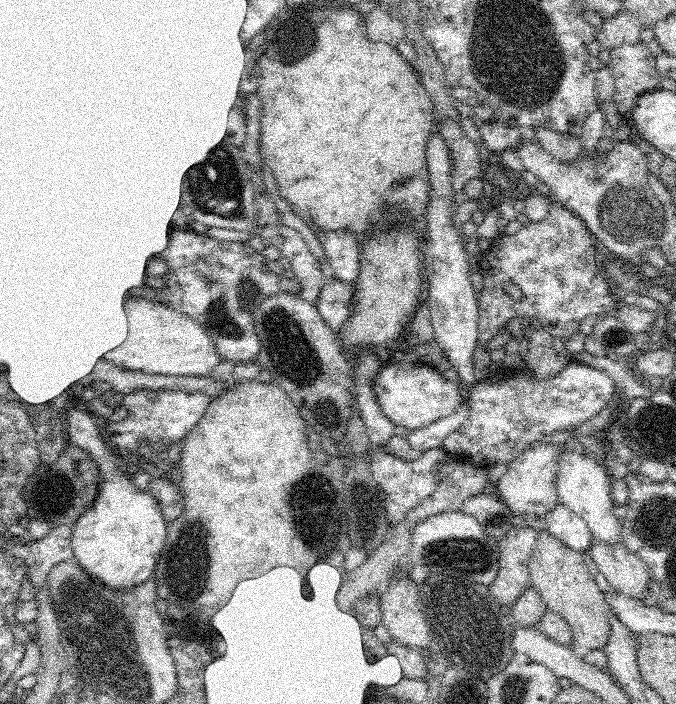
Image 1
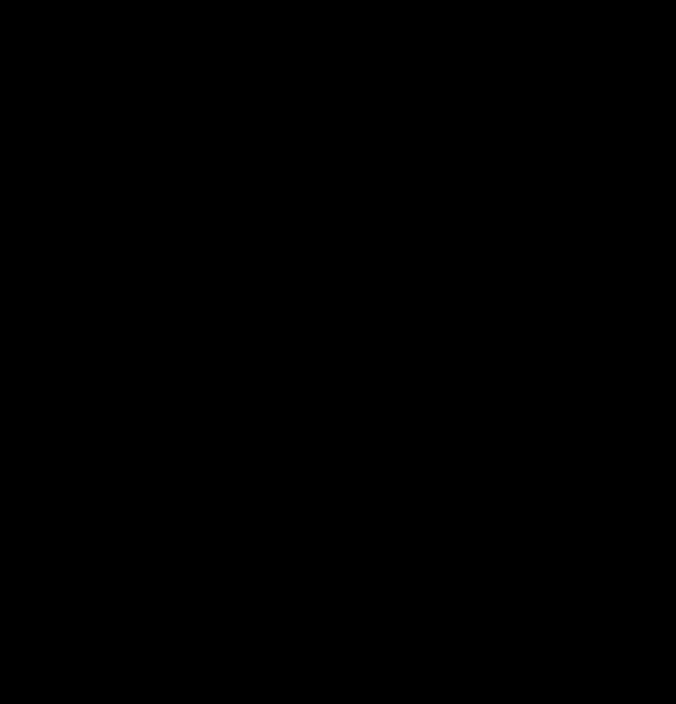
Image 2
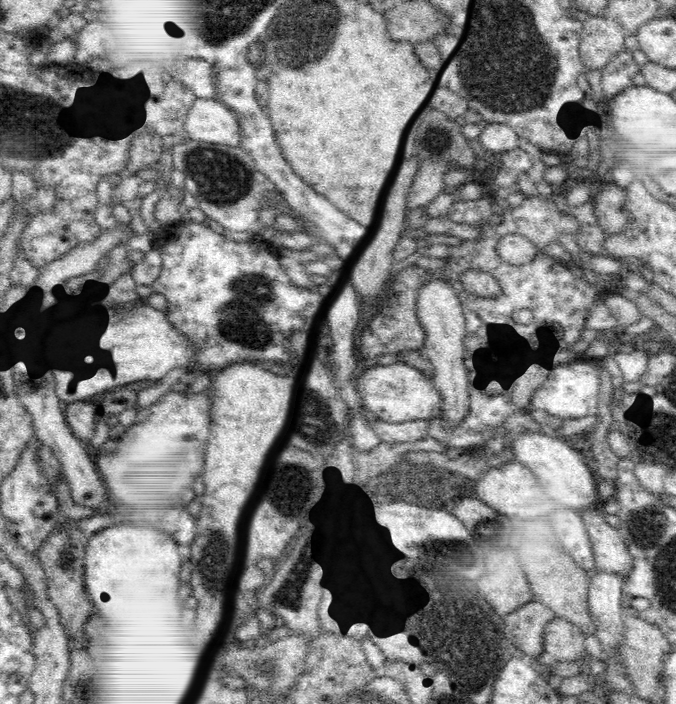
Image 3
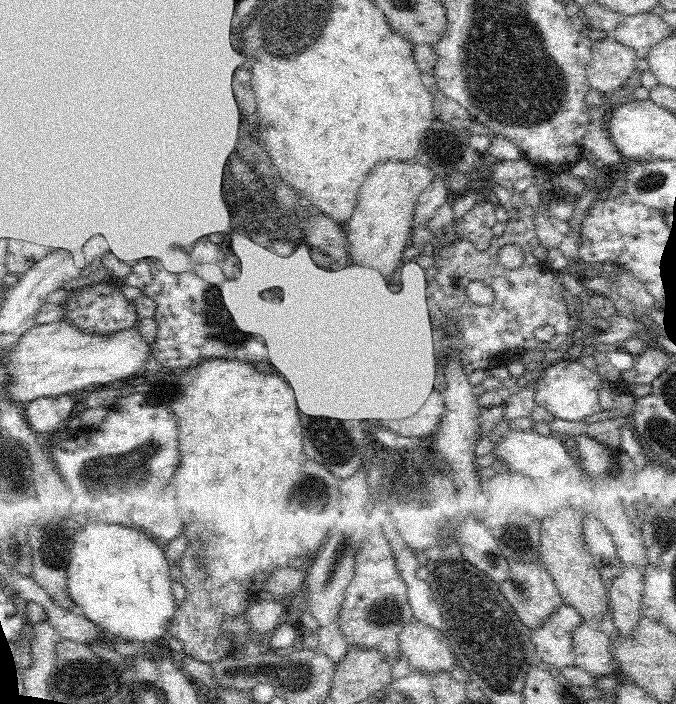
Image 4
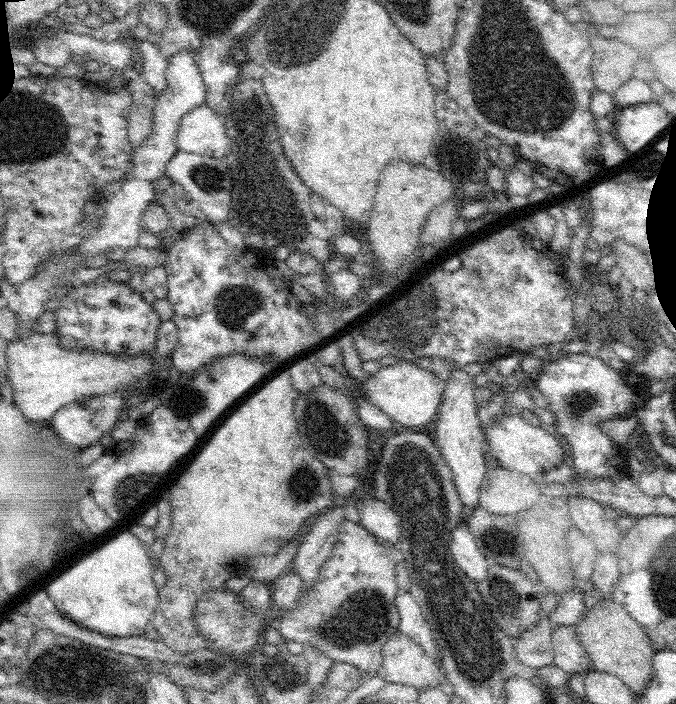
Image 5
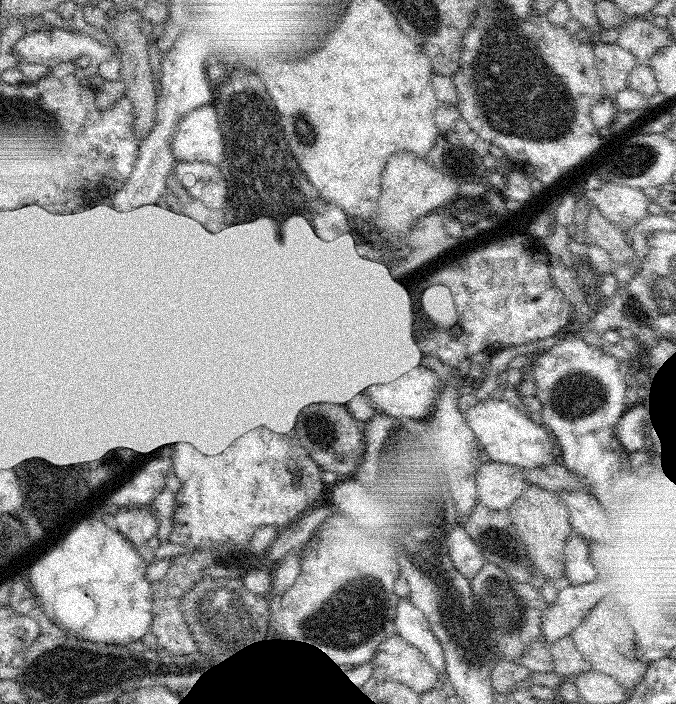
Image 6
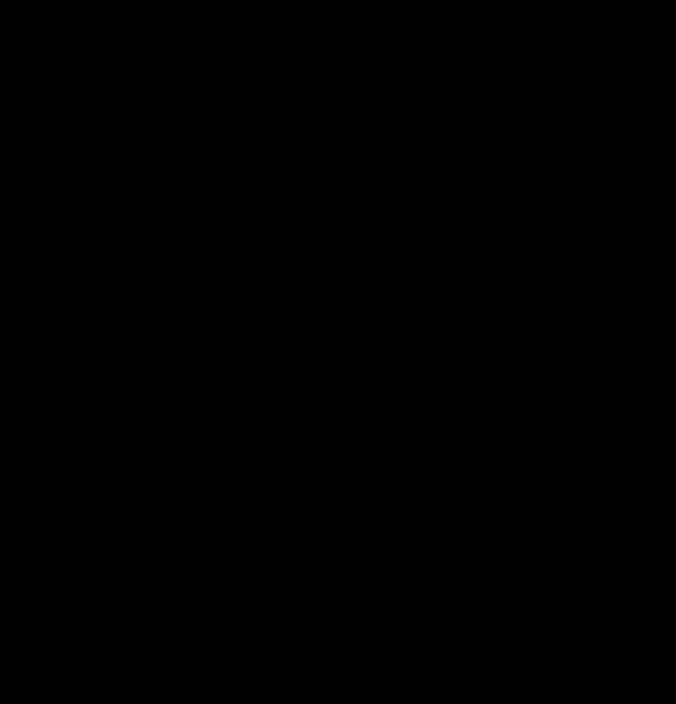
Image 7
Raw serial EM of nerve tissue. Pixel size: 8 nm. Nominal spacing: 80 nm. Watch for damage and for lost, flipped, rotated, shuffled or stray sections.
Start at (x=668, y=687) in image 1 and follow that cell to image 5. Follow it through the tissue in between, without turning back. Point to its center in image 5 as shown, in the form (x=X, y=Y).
(x=616, y=643)

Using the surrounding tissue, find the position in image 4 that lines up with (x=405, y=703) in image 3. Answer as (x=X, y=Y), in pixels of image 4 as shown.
(x=433, y=700)

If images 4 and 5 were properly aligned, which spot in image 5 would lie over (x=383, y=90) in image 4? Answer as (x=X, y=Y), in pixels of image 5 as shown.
(x=391, y=98)

